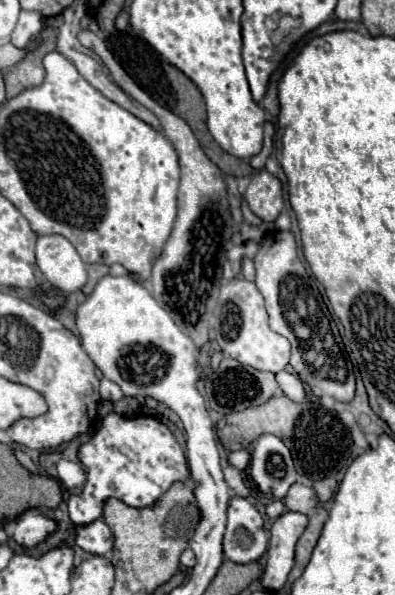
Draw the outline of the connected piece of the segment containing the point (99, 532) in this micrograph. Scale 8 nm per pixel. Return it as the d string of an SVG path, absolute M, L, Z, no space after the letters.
M96 519L94 523L76 529L76 545L92 555L108 555L114 547L114 535L102 519Z

